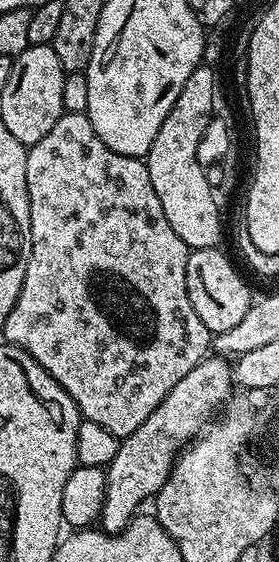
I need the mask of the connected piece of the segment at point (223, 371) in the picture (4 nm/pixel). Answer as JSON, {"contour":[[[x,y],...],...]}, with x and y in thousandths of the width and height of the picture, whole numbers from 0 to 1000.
{"contour":[[[746,635],[677,657],[620,692],[520,742],[520,756],[491,756],[477,770],[437,776],[419,813],[376,835],[384,875],[362,918],[366,943],[387,952],[452,945],[484,922],[513,888],[538,890],[591,863],[634,811],[774,744],[771,730],[835,703],[835,653],[810,637]]]}

